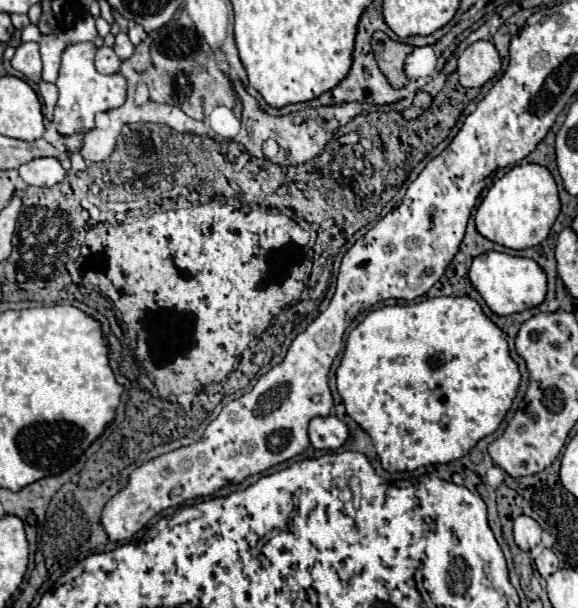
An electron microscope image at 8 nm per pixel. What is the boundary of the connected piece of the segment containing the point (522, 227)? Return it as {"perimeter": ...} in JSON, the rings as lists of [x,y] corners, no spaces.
{"perimeter":[[[523,163],[511,167],[499,181],[493,183],[477,209],[477,231],[493,243],[509,249],[527,249],[539,245],[551,231],[561,209],[553,175],[543,165]]]}

